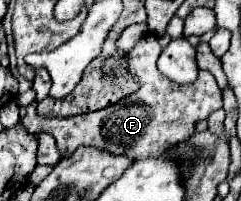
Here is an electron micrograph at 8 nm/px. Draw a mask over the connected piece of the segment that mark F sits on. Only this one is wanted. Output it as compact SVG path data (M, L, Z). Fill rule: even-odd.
M147 34L127 52L127 62L131 62L133 78L137 80L139 90L131 92L121 102L91 114L71 116L61 120L57 118L47 120L37 116L35 112L37 102L33 102L27 106L27 114L21 118L23 126L27 126L27 130L31 132L43 130L51 134L63 156L73 154L75 148L83 144L83 146L93 146L97 150L105 150L109 154L123 154L131 160L139 160L161 154L167 142L173 144L187 140L193 134L193 124L197 120L205 120L211 112L223 108L221 88L209 70L199 70L197 80L187 86L167 81L156 66L161 50L157 37L154 34Z

